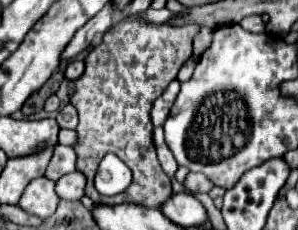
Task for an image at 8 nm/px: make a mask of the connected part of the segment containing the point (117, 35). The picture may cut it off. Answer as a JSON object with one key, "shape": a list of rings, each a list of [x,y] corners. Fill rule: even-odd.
{"shape":[[[126,17],[114,23],[100,45],[96,45],[86,61],[82,77],[76,81],[76,93],[70,103],[78,109],[80,123],[78,143],[74,151],[78,155],[78,171],[88,179],[86,195],[98,205],[136,203],[142,207],[158,209],[168,197],[172,197],[172,185],[162,171],[152,145],[152,103],[164,93],[168,83],[178,75],[180,67],[192,57],[192,39],[198,35],[200,25],[152,25],[142,23],[138,17]],[[106,153],[116,153],[134,173],[130,187],[114,197],[104,197],[94,187],[96,169]]]}

